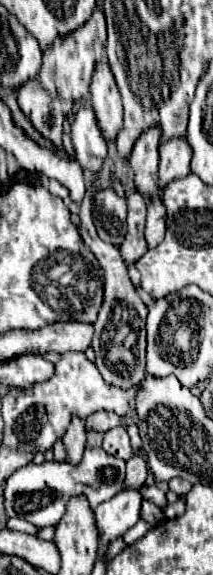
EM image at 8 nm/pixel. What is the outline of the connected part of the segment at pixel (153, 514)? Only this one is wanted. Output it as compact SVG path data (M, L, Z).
M144 500L142 502L142 510L140 510L140 516L150 524L150 526L156 526L156 524L160 524L162 520L164 520L164 514L162 514L162 510L156 506L156 504L152 504L152 502L148 502L148 500Z

